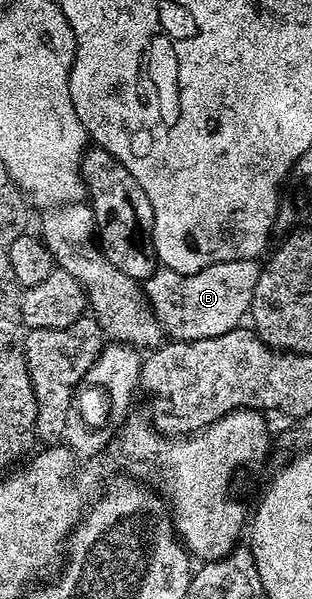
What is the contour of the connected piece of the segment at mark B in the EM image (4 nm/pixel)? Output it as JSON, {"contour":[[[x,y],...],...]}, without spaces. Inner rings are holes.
{"contour":[[[254,259],[216,262],[215,265],[201,269],[199,273],[189,275],[159,267],[151,278],[144,280],[143,290],[146,300],[166,336],[176,342],[206,340],[207,337],[222,336],[223,333],[234,331],[242,324],[240,323],[242,317],[244,319],[250,312],[260,268],[260,262]]]}

